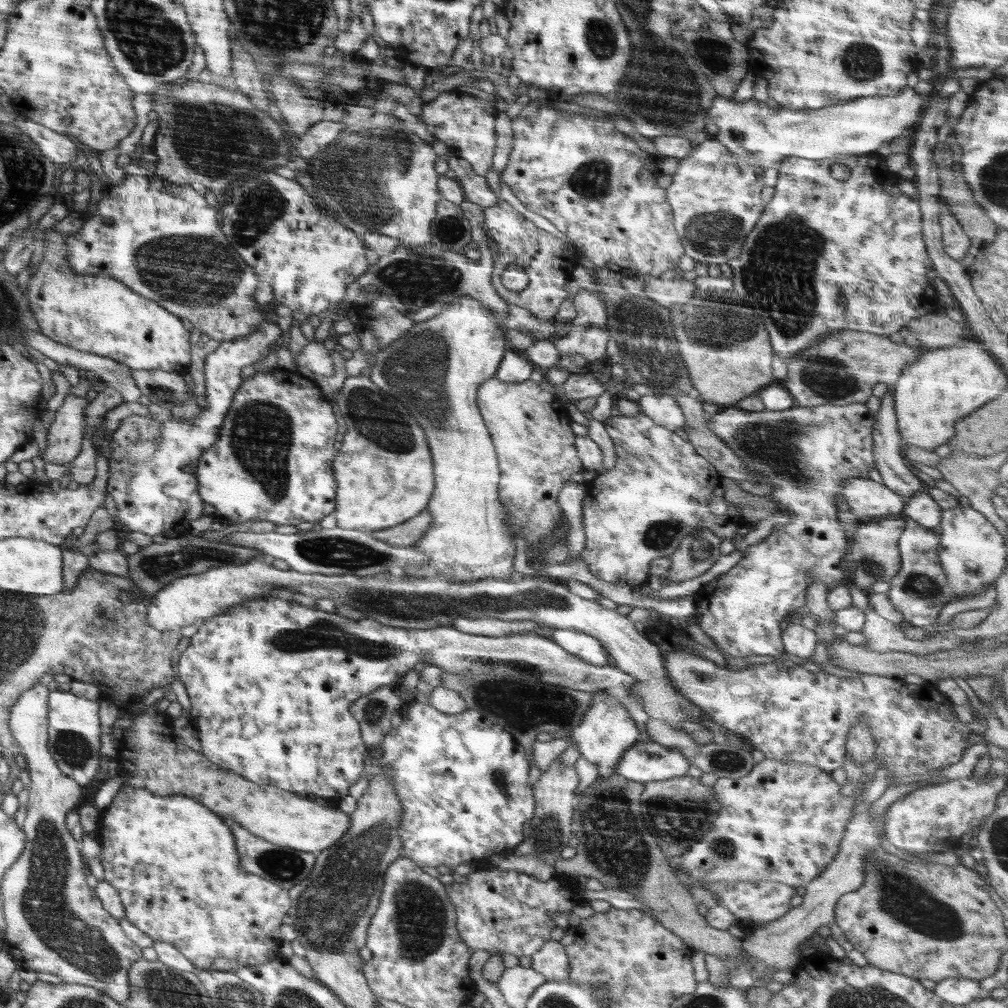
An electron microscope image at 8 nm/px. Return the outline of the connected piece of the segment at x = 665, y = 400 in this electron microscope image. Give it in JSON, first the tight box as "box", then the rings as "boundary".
{"box":[638,394,686,432],"boundary":[[[647,394],[638,400],[640,412],[648,418],[652,418],[656,424],[672,430],[672,432],[684,431],[686,419],[680,405],[672,395]]]}

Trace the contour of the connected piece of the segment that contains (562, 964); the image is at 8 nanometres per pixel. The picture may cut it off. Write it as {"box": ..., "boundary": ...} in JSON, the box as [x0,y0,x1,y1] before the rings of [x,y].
{"box":[531,939,570,981],"boundary":[[[551,939],[531,957],[531,968],[542,974],[547,981],[558,981],[569,978],[570,964],[565,947],[560,942]]]}

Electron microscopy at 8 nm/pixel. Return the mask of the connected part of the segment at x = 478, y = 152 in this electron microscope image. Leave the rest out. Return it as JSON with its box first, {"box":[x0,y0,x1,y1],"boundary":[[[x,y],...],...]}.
{"box":[419,91,497,177],"boundary":[[[444,91],[432,101],[424,103],[419,118],[432,136],[445,142],[456,156],[471,164],[477,175],[484,177],[492,167],[492,156],[496,147],[494,120],[497,114],[494,104],[474,95]]]}

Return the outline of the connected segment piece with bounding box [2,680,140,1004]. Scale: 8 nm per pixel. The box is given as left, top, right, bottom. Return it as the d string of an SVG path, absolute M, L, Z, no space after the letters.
M38 680L21 694L10 712L9 728L25 755L30 786L23 825L26 831L25 852L5 873L2 882L2 909L6 921L2 950L14 958L19 968L36 973L51 973L60 977L64 983L92 986L122 1004L129 1000L128 970L140 959L140 946L136 946L120 930L118 920L104 909L94 890L84 882L82 856L76 848L74 836L70 836L72 832L64 826L66 814L80 800L80 785L60 769L49 750L49 693L48 686Z

